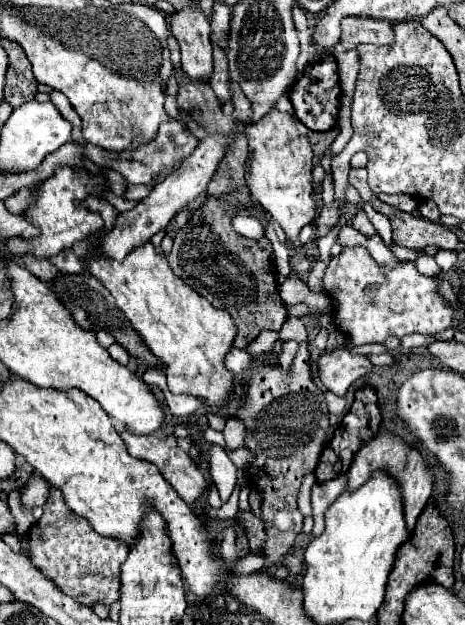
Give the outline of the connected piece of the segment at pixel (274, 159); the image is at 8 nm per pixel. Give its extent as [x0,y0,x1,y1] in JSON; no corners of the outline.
[245,109,315,249]

